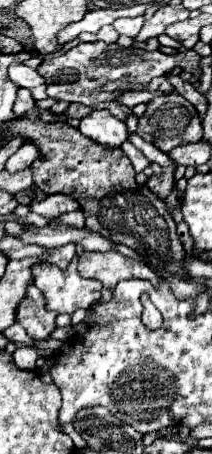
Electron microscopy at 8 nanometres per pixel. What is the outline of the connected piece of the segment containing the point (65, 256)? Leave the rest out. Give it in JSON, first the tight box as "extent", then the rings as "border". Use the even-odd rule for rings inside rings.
{"extent":[40,244,76,268],"border":[[[66,244],[66,246],[62,246],[62,248],[52,248],[50,258],[40,258],[40,260],[48,260],[48,262],[56,264],[58,268],[66,268],[74,256],[76,256],[74,244]]]}

